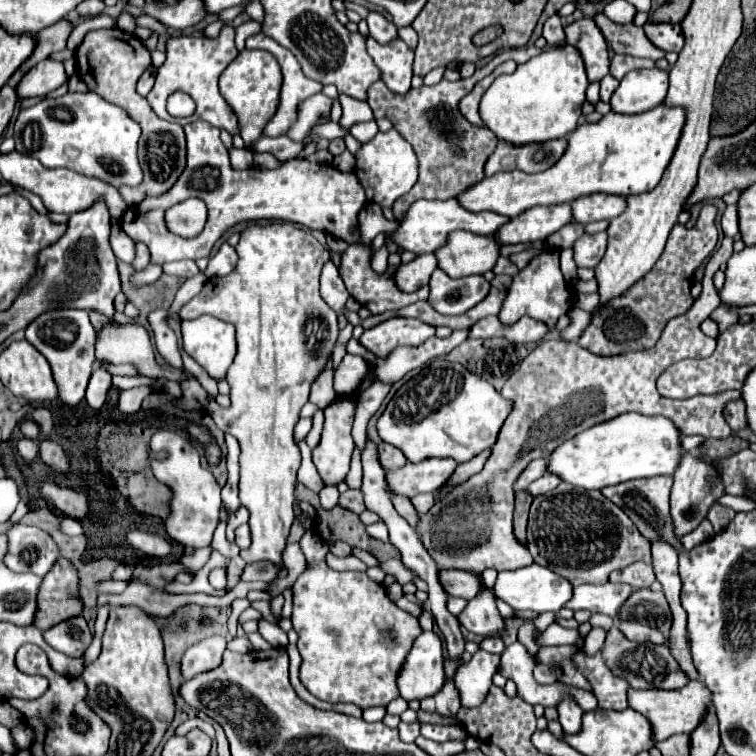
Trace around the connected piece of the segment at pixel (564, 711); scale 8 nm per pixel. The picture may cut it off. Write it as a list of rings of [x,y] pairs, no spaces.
[[[571,697],[563,699],[561,705],[557,707],[557,711],[559,711],[559,723],[565,733],[577,733],[577,729],[581,729],[583,709]]]

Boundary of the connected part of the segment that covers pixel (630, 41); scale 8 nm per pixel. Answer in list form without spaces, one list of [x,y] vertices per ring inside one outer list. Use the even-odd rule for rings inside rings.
[[[597,15],[595,23],[603,31],[609,47],[615,53],[633,55],[633,57],[647,57],[647,59],[653,59],[653,61],[665,57],[665,53],[661,49],[657,49],[645,37],[645,31],[641,27],[633,25],[633,23],[629,23],[629,25],[617,25],[617,23],[609,21],[605,15]]]

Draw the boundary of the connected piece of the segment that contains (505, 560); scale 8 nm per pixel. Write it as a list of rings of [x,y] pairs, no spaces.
[[[723,237],[719,249],[711,255],[705,267],[701,297],[695,299],[687,313],[667,323],[665,333],[653,349],[601,357],[583,349],[579,343],[547,339],[541,341],[529,357],[525,357],[517,373],[513,373],[501,389],[501,395],[513,399],[515,407],[503,423],[499,439],[493,445],[483,471],[457,485],[445,497],[437,499],[427,513],[419,513],[417,535],[439,569],[483,573],[489,567],[497,571],[515,571],[531,565],[533,557],[529,549],[519,543],[513,533],[513,481],[517,481],[521,471],[533,459],[547,459],[557,445],[597,423],[635,411],[641,415],[669,417],[685,435],[703,435],[713,439],[731,435],[723,409],[729,401],[741,399],[741,391],[725,391],[691,399],[665,399],[655,387],[659,375],[669,365],[687,357],[709,357],[715,351],[717,341],[705,337],[699,325],[711,315],[713,309],[719,307],[719,291],[713,285],[713,275],[719,265],[731,257],[731,253],[733,239]]]

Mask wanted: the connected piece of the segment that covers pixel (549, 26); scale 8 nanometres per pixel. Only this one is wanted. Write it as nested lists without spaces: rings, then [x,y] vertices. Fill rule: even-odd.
[[[553,15],[553,17],[549,17],[545,21],[545,25],[543,25],[543,37],[547,39],[547,43],[559,43],[559,41],[565,39],[565,31],[563,31],[559,15]]]

